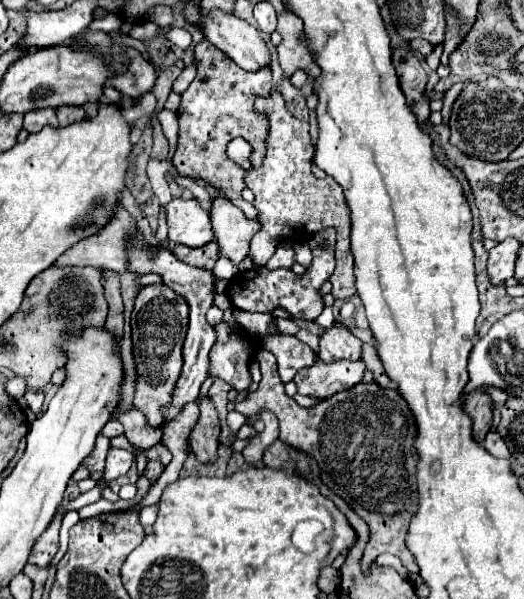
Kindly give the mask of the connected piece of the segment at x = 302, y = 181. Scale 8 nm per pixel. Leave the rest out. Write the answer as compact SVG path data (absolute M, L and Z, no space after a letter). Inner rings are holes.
M272 88L270 96L256 98L254 112L266 116L268 120L268 136L266 136L266 156L262 166L246 166L244 184L254 192L252 206L258 212L260 230L250 242L249 254L255 267L262 267L266 260L274 254L276 244L280 240L300 242L310 240L314 234L326 228L336 230L336 268L328 278L332 284L332 296L336 300L348 300L356 294L352 280L352 254L348 250L348 208L344 208L344 194L332 177L316 178L312 174L312 152L314 144L308 134L308 122L294 118L286 106L278 88ZM260 168L266 168L260 172Z

